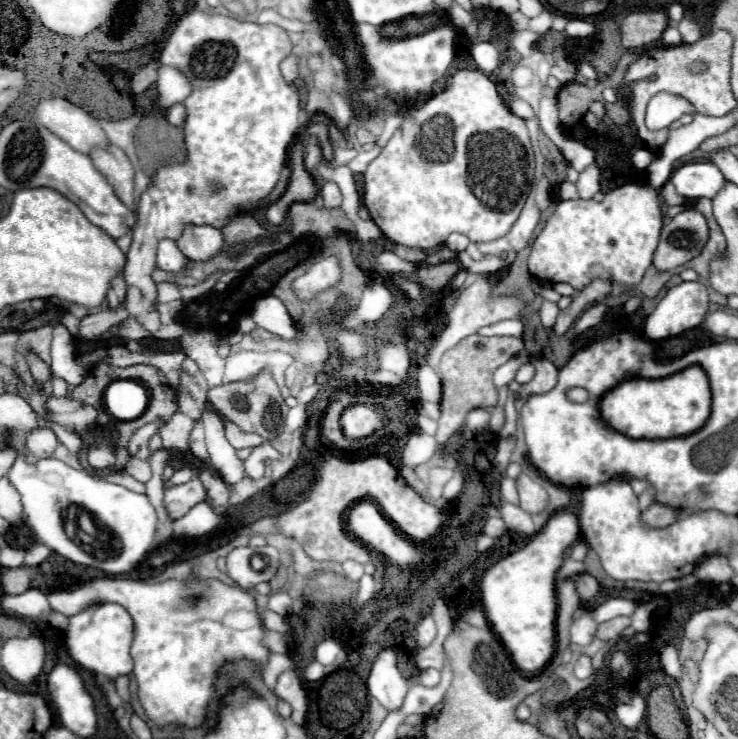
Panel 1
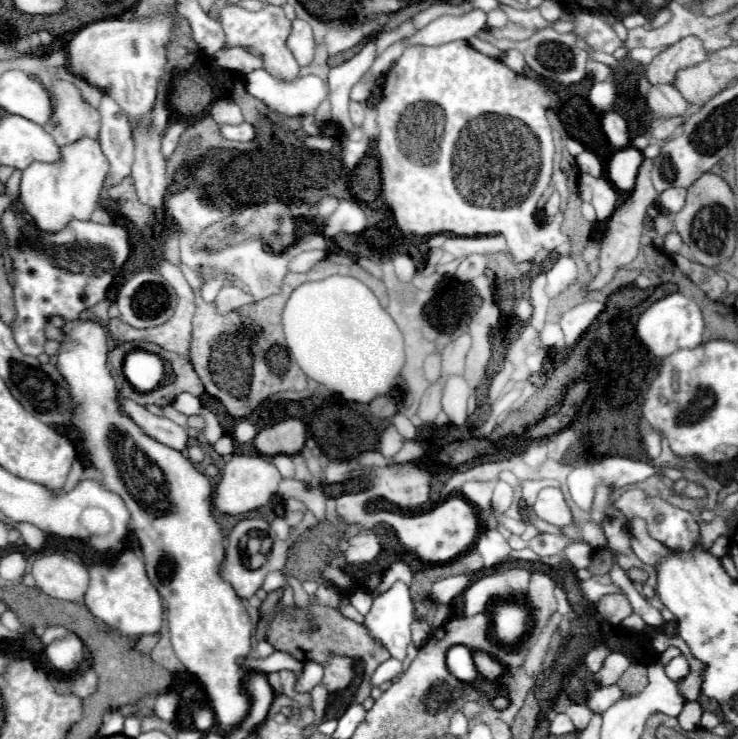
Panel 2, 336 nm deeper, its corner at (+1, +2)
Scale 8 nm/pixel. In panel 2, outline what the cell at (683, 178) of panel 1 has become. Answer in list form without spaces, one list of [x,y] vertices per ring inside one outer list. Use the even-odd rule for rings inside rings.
[[[671,187],[671,189],[663,191],[663,193],[659,195],[659,205],[661,205],[661,209],[667,211],[667,213],[671,213],[671,215],[677,213],[677,211],[681,211],[683,205],[685,205],[685,193],[687,193],[687,191],[683,191],[683,189],[679,189],[679,187]]]

